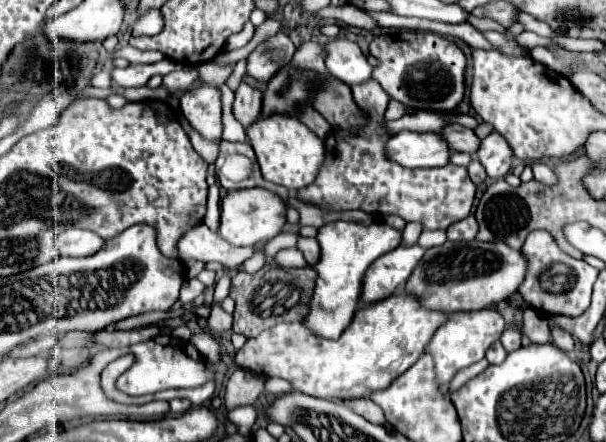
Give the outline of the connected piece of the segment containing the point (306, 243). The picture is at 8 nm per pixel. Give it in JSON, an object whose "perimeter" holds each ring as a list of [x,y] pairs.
{"perimeter":[[[300,238],[298,240],[298,248],[300,248],[300,252],[304,254],[304,258],[306,258],[306,262],[310,266],[314,266],[318,262],[318,258],[320,258],[320,246],[318,246],[318,242],[314,238]]]}

